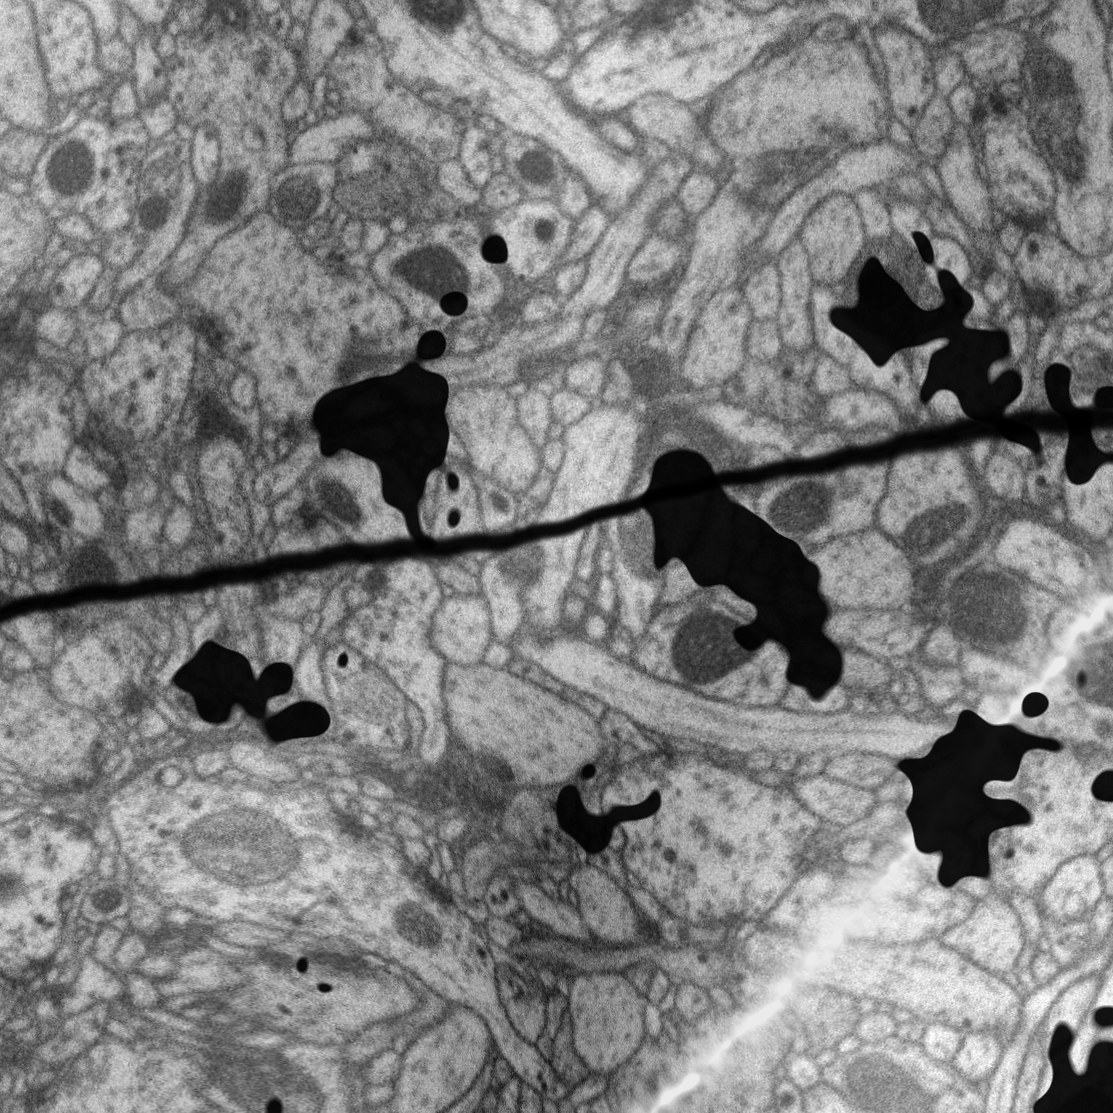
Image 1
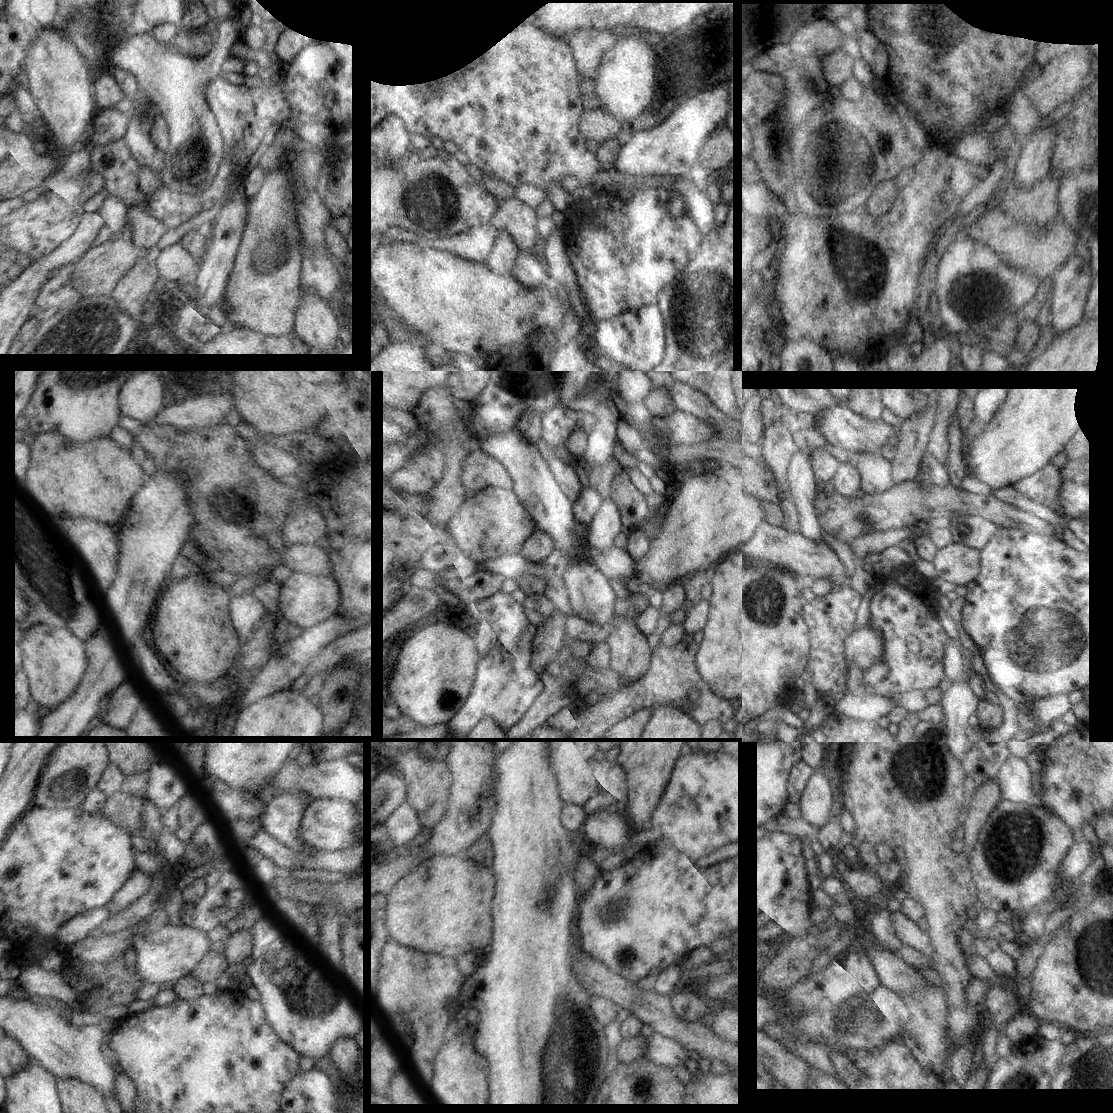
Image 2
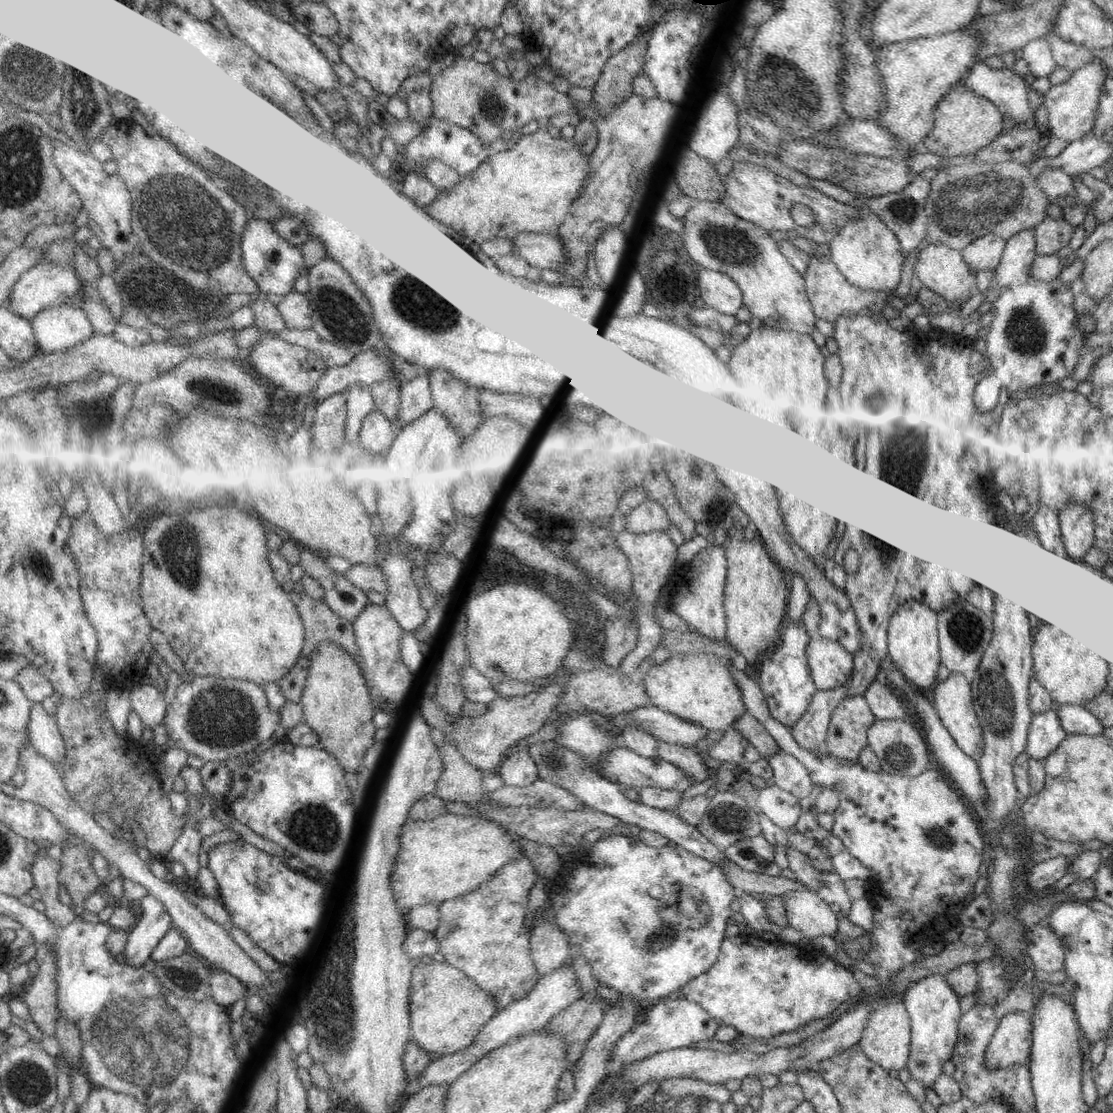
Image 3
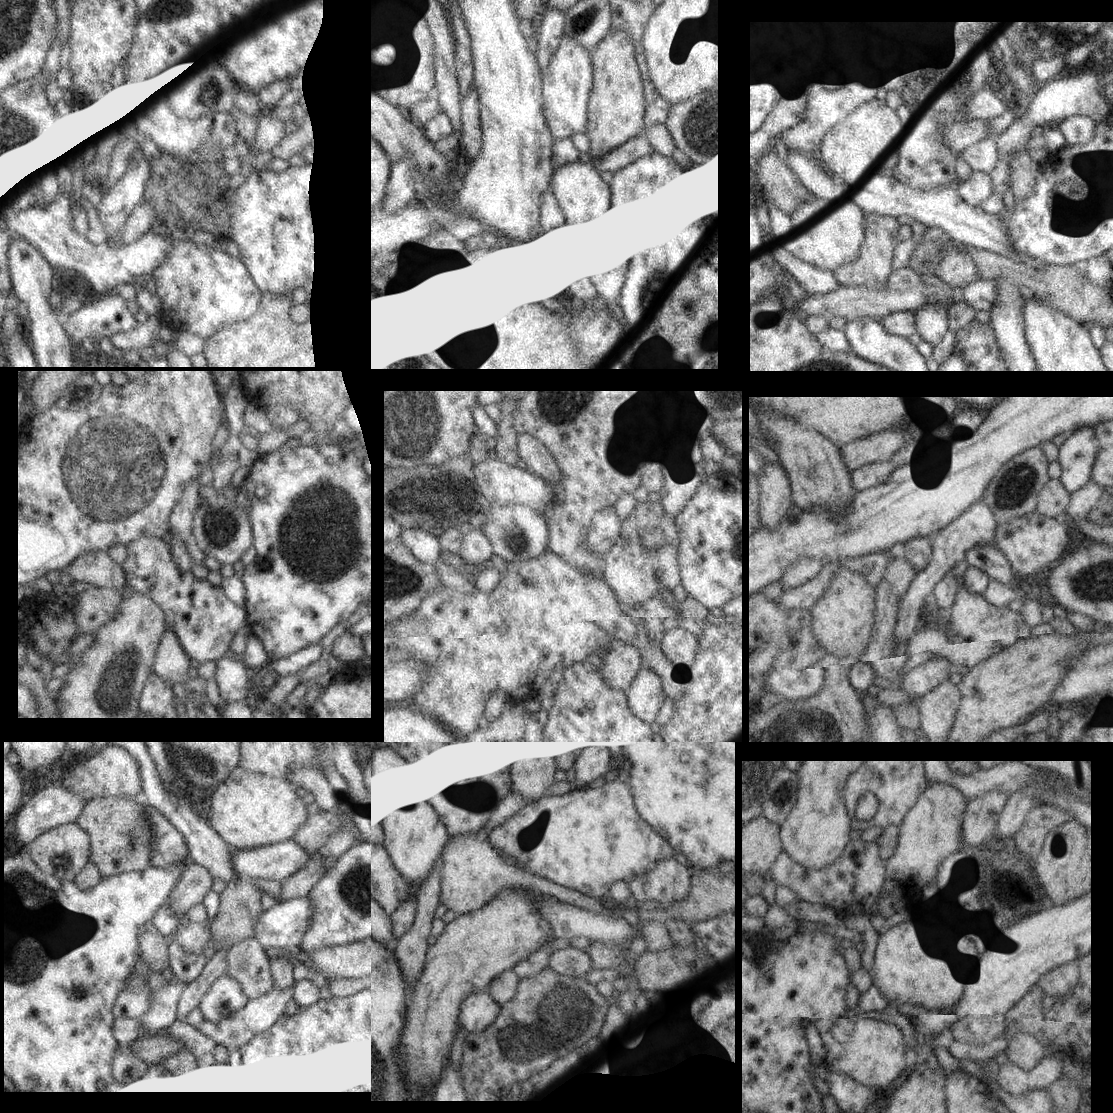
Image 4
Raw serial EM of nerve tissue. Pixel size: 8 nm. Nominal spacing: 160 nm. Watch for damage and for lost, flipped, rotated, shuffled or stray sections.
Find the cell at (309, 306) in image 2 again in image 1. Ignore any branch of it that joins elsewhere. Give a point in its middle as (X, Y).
(793, 321)

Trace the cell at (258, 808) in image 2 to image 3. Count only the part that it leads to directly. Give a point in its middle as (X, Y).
(729, 750)

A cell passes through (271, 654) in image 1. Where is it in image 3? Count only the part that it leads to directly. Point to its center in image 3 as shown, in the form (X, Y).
(156, 921)

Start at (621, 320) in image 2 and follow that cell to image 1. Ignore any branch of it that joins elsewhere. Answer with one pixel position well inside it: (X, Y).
(473, 149)

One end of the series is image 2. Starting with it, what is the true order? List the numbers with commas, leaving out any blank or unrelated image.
2, 3, 4, 1

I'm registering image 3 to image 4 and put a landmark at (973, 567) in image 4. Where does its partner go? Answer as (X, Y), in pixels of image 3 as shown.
(371, 398)

